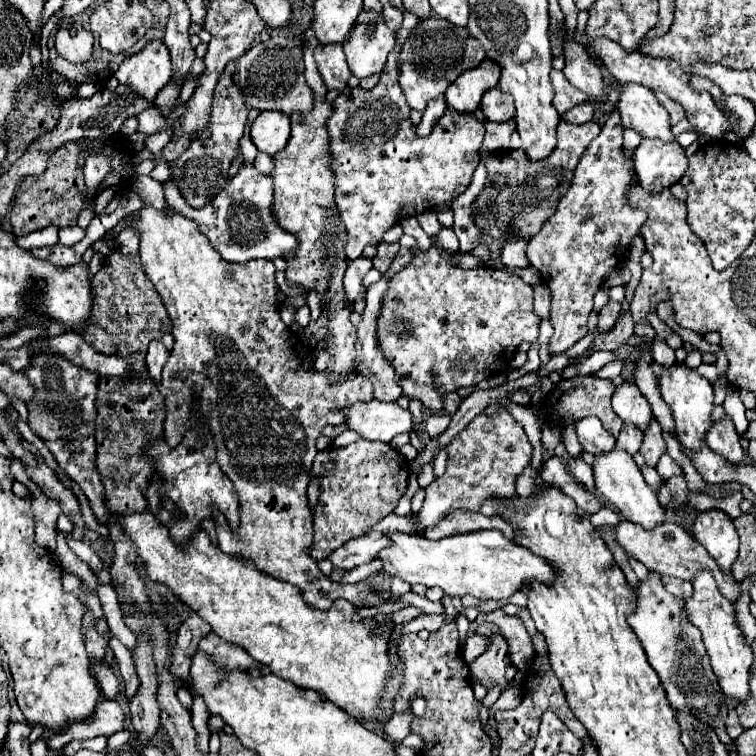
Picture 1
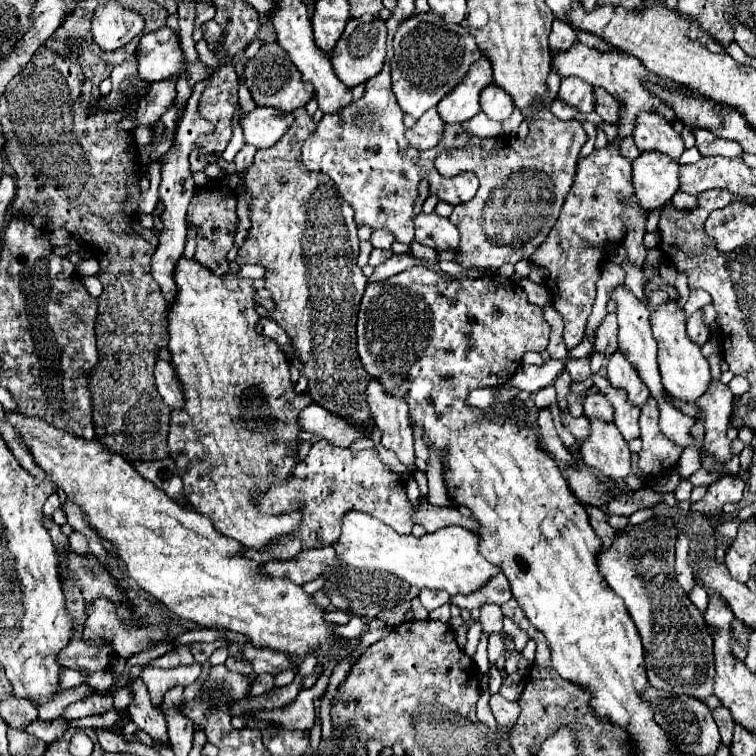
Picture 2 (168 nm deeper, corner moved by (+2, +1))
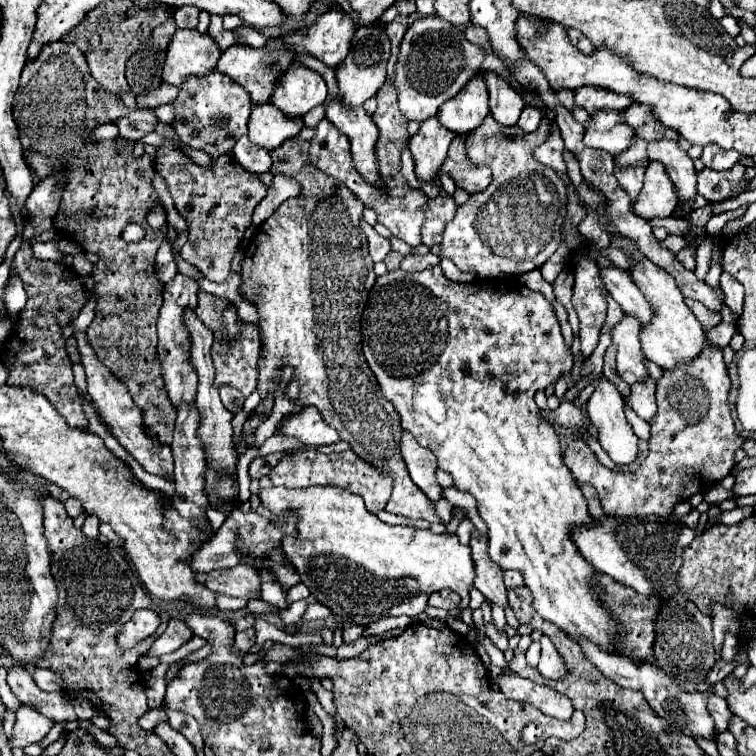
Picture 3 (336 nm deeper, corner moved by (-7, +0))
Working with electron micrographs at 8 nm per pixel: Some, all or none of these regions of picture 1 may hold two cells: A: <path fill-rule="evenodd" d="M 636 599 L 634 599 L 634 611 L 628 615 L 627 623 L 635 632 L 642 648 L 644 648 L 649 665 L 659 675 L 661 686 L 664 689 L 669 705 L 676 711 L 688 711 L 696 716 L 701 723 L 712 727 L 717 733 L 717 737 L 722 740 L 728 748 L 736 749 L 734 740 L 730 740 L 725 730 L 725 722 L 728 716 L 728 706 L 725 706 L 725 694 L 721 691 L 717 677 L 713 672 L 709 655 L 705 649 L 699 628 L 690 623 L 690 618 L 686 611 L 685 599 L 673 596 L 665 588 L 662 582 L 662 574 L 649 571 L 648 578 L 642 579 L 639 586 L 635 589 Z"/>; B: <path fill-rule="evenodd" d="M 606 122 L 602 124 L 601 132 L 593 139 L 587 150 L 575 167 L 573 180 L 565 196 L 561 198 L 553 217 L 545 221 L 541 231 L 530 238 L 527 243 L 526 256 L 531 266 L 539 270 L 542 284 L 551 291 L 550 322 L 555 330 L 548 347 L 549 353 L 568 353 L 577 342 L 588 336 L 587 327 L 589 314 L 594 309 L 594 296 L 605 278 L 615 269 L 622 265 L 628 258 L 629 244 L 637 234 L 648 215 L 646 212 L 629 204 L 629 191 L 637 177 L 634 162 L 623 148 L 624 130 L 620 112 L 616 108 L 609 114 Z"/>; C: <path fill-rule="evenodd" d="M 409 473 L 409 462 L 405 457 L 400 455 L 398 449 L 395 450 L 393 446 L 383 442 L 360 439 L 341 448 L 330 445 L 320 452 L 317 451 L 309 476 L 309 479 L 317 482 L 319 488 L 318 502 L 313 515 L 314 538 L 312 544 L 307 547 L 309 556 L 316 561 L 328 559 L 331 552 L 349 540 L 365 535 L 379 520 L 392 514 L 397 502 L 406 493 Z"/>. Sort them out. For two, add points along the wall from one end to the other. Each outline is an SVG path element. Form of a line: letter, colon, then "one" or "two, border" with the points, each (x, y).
A: one
B: one
C: one

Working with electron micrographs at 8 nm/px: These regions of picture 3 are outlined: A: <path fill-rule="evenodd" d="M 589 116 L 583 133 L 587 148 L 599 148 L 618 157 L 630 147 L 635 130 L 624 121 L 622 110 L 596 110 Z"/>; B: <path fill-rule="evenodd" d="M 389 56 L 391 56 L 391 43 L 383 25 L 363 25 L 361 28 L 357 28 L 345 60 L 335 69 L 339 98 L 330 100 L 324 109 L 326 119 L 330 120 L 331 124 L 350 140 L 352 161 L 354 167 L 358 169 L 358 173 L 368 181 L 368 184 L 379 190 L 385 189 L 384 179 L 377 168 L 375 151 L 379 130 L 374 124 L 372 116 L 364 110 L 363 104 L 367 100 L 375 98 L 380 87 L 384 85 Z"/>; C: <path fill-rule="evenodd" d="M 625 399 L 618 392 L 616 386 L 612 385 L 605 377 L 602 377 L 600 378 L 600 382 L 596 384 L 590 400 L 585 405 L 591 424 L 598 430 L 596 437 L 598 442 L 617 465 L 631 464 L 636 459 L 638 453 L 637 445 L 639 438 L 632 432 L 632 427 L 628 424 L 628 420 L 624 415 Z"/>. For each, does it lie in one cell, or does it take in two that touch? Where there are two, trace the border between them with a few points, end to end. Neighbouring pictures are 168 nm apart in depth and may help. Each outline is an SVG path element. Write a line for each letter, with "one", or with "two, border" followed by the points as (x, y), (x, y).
A: one
B: two, border (338, 99), (346, 106), (362, 106)
C: one

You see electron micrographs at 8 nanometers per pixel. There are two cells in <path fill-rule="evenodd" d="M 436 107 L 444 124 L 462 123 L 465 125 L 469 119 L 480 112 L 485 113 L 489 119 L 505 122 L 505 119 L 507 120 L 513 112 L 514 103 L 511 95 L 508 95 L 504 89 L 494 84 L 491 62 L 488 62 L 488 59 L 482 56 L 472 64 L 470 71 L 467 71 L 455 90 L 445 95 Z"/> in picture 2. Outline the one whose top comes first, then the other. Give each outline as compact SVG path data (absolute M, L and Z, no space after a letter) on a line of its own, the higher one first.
M480 57L467 71L454 91L443 97L436 106L440 119L447 123L462 123L481 112L480 94L485 87L494 84L491 62Z
M492 84L481 91L480 107L481 112L485 113L489 119L505 122L513 112L514 103L511 95L496 84Z

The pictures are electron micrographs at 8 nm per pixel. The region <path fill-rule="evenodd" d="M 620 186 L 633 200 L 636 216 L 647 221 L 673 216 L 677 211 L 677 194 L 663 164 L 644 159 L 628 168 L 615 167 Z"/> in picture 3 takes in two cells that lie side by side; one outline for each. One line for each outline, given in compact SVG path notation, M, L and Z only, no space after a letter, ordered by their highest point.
M644 159L643 162L628 168L615 167L615 175L620 186L623 186L633 201L636 200L641 185L644 183L647 166L649 166L649 159Z
M649 161L644 183L632 205L634 214L647 221L675 214L677 194L675 194L672 182L668 179L663 164Z

